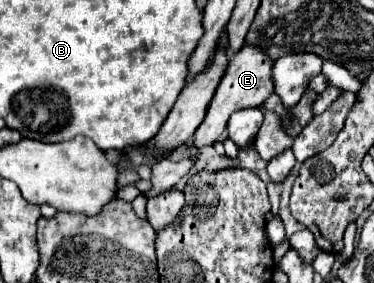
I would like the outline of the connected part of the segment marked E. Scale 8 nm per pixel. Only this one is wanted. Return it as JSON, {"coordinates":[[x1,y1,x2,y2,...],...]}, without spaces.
{"coordinates":[[248,44,234,52,228,60,226,72,214,92,212,102,208,104,206,110,206,118,204,122,198,126,192,144,188,148,202,148,202,146,212,146,218,136,226,130,226,120,230,118,232,112,242,110,242,108,252,108,254,104,262,104,270,94,274,92,274,84,272,84,272,64,270,60,266,60,266,56,262,56,262,52,258,52,258,48,250,48]]}

